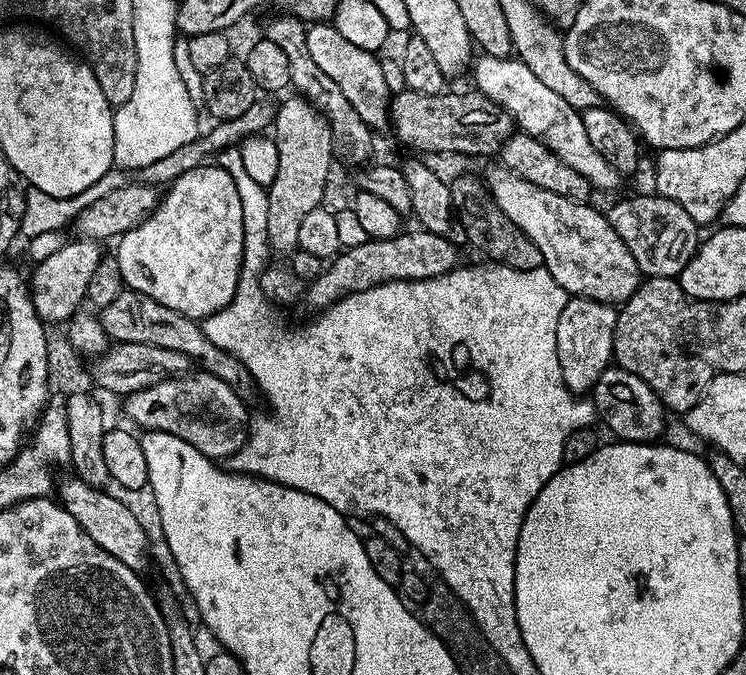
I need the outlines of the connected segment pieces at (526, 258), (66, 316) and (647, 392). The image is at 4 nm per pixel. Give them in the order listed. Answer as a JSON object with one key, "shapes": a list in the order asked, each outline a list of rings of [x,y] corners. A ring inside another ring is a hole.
{"shapes":[[[[460,176],[450,184],[452,190],[452,209],[468,235],[468,244],[476,247],[478,251],[485,252],[489,261],[505,264],[514,270],[534,270],[544,267],[542,250],[534,246],[534,242],[492,200],[485,181],[476,176]]],[[[72,238],[64,243],[62,250],[54,250],[50,258],[39,261],[35,265],[36,273],[33,274],[32,280],[30,276],[30,291],[36,313],[40,315],[41,320],[68,322],[77,314],[81,307],[79,304],[85,303],[92,275],[102,258],[100,248],[101,245],[95,240]]],[[[609,366],[598,378],[590,399],[596,406],[599,419],[604,419],[605,426],[616,435],[613,437],[624,442],[656,442],[661,439],[666,409],[638,374],[630,374],[630,370],[619,366]]]]}

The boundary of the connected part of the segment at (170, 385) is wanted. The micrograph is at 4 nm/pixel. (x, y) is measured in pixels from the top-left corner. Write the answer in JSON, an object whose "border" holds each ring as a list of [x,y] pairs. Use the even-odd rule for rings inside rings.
{"border":[[[201,370],[193,371],[178,380],[158,382],[158,386],[131,392],[123,404],[125,410],[128,411],[129,418],[137,424],[137,426],[135,425],[137,429],[174,434],[178,438],[190,442],[194,446],[194,450],[206,454],[211,460],[217,462],[227,461],[229,456],[239,452],[244,441],[248,439],[250,431],[250,412],[246,405],[239,400],[233,390],[230,390],[226,382]]]}

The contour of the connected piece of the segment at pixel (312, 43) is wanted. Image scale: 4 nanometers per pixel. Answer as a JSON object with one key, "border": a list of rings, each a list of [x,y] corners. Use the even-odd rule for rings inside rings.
{"border":[[[321,22],[308,28],[306,48],[310,50],[310,58],[318,62],[322,74],[330,74],[330,78],[334,78],[338,90],[346,94],[346,102],[350,102],[350,106],[358,110],[358,118],[362,118],[362,122],[366,122],[373,130],[389,127],[390,93],[385,75],[382,74],[381,58],[377,53],[358,50],[358,46],[346,42],[346,38],[338,34],[331,22]]]}

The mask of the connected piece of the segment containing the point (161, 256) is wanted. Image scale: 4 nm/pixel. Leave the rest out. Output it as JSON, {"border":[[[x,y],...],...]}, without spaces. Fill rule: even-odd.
{"border":[[[205,162],[194,170],[186,170],[182,178],[167,185],[153,213],[140,225],[120,236],[116,245],[114,255],[118,270],[122,270],[122,278],[129,289],[149,295],[162,306],[197,322],[213,316],[231,302],[240,281],[244,253],[242,198],[238,198],[234,178],[230,178],[230,174],[216,162]]]}

